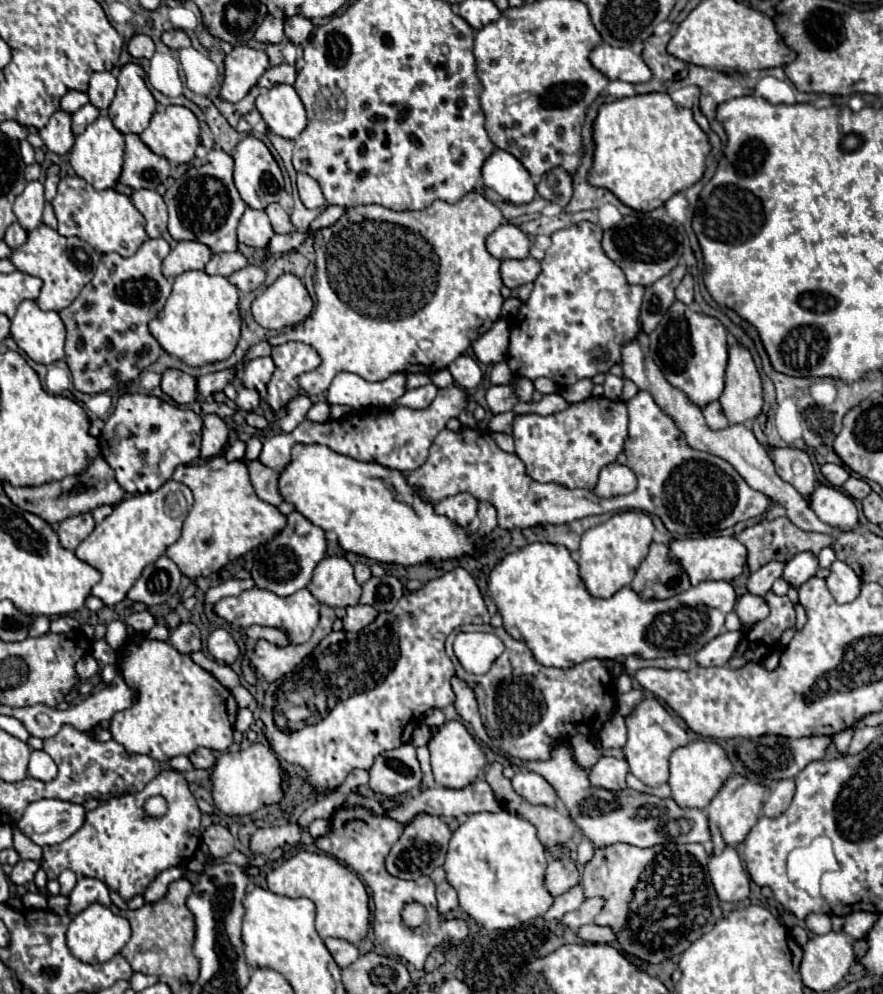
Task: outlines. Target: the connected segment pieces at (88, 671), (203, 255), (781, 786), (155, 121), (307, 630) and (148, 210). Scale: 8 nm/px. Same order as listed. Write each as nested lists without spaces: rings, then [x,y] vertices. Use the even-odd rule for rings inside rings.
[[[87,655],[83,657],[83,661],[79,661],[79,665],[75,665],[75,669],[81,679],[91,679],[99,673],[99,663],[91,655]]]
[[[179,241],[163,261],[163,275],[177,277],[183,271],[205,269],[211,255],[211,249],[199,241]]]
[[[781,779],[777,783],[777,787],[769,793],[769,797],[763,805],[763,813],[767,817],[777,817],[779,813],[783,813],[783,809],[787,809],[793,795],[795,795],[795,781],[793,779]]]
[[[169,105],[153,115],[149,127],[139,137],[171,165],[189,163],[199,145],[199,121],[187,107]]]
[[[253,587],[237,597],[223,597],[219,603],[215,603],[215,613],[227,619],[229,623],[237,623],[241,627],[249,627],[255,623],[255,625],[279,629],[289,637],[289,643],[301,645],[311,637],[313,629],[319,623],[319,601],[309,593],[309,589],[301,589],[289,597],[279,597],[267,589]]]
[[[139,189],[139,191],[133,191],[131,201],[147,221],[145,225],[147,235],[159,237],[167,229],[167,207],[163,197],[151,189]]]

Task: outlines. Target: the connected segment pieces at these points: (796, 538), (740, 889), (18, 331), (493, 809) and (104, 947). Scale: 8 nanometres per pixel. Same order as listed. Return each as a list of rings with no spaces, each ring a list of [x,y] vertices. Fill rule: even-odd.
[[[779,517],[773,521],[761,521],[757,525],[747,527],[745,531],[737,533],[737,539],[747,547],[749,557],[747,557],[747,565],[751,571],[757,571],[759,567],[767,565],[769,561],[789,561],[793,555],[801,553],[801,551],[811,551],[811,553],[819,553],[823,547],[833,545],[833,537],[831,535],[823,535],[823,533],[809,533],[803,531],[799,527],[795,527],[787,517]]]
[[[727,845],[719,855],[711,853],[709,875],[721,901],[737,903],[749,897],[749,873],[745,871],[735,847]]]
[[[23,301],[19,305],[15,317],[11,319],[11,337],[15,339],[19,349],[23,349],[37,363],[49,365],[49,363],[55,363],[55,361],[65,357],[65,349],[63,349],[65,325],[63,325],[59,313],[39,309],[35,301]]]
[[[473,781],[463,789],[447,789],[447,787],[433,787],[423,789],[417,797],[403,799],[403,805],[391,813],[389,817],[407,823],[415,813],[431,813],[439,817],[459,817],[471,813],[497,813],[501,811],[499,803],[493,803],[493,791],[487,781]]]
[[[91,903],[85,911],[77,913],[71,919],[71,925],[67,929],[67,945],[71,953],[81,959],[83,963],[103,963],[109,961],[113,955],[121,951],[121,947],[129,941],[131,937],[131,925],[125,917],[119,917],[111,913],[109,907],[101,903]]]

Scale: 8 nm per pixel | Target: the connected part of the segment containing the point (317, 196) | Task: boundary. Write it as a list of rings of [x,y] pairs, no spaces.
[[[297,173],[297,189],[299,189],[299,197],[301,197],[301,203],[311,207],[311,205],[325,205],[325,197],[319,189],[319,183],[307,175],[307,173]]]

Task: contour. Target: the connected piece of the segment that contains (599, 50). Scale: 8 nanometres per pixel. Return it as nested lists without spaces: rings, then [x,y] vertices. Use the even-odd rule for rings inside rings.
[[[603,43],[593,49],[591,63],[609,79],[629,83],[647,83],[651,79],[651,69],[631,47],[611,47]]]

